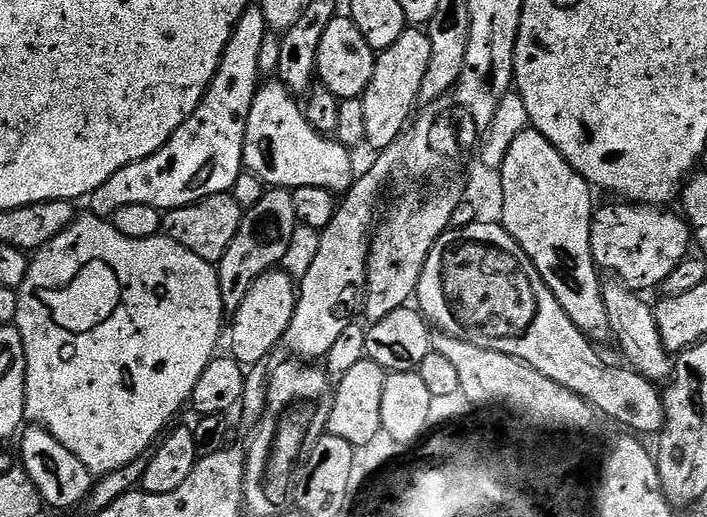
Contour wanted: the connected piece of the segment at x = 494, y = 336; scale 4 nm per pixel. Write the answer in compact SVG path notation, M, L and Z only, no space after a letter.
M477 222L442 233L426 258L414 300L433 329L462 342L470 342L470 346L482 346L518 358L546 378L581 396L597 413L605 412L610 419L625 424L629 433L655 435L664 427L663 397L657 385L631 367L611 368L602 362L599 351L592 349L593 341L570 322L566 310L558 306L554 294L542 282L522 246L499 223Z

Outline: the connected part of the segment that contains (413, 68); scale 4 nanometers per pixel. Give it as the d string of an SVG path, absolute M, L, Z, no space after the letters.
M416 26L405 28L402 38L398 38L394 46L383 49L377 55L370 84L360 97L362 111L366 114L364 144L367 147L376 148L375 150L389 148L403 134L413 119L414 109L420 100L422 78L426 78L426 66L429 64L430 38L427 31Z

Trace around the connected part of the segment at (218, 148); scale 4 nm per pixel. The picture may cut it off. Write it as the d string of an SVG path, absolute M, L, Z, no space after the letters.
M259 6L244 11L244 17L232 29L232 37L222 54L218 70L194 114L190 114L190 118L186 118L186 122L182 122L182 126L174 130L174 134L166 142L166 146L162 146L162 150L150 154L150 158L118 170L118 174L102 182L102 186L98 186L98 190L94 190L90 197L91 215L111 218L122 206L154 206L161 210L171 210L187 204L197 204L211 196L231 193L234 182L244 168L244 131L250 118L250 106L262 80L260 51L264 48L264 35L268 36L269 32L266 18L263 17Z

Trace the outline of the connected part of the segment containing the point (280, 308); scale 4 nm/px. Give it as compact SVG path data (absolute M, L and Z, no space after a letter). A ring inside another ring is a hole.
M273 270L262 274L250 286L250 294L242 298L242 306L231 317L226 340L232 343L231 359L241 366L260 366L264 359L283 341L286 330L294 318L297 285L287 271ZM232 328L232 333L231 332Z

